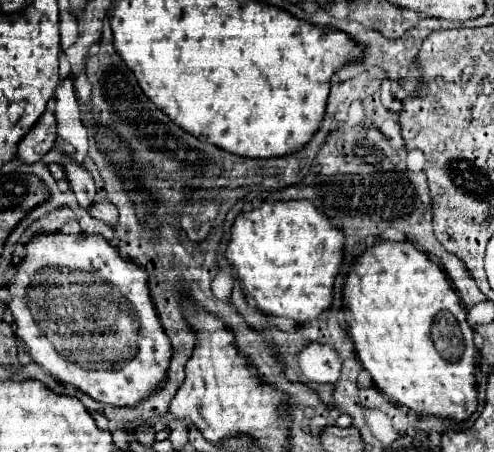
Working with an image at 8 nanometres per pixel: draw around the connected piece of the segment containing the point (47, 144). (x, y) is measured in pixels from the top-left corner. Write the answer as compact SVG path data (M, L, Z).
M45 113L33 127L31 131L23 137L23 141L19 143L17 149L17 159L23 163L35 163L41 161L43 155L53 147L55 143L55 117L49 119L49 113Z

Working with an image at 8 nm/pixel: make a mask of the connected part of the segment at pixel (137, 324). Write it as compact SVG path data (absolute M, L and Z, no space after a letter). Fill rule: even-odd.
M37 233L37 235L33 235L33 239L25 245L25 257L21 259L21 263L15 265L15 279L13 279L11 285L7 285L7 289L9 289L9 293L11 293L11 301L7 303L7 307L9 307L11 313L13 313L15 335L23 341L23 349L29 353L29 357L31 357L35 363L43 365L55 379L77 387L79 391L87 393L87 395L93 397L95 401L101 401L101 403L107 403L107 405L125 407L125 405L135 405L135 403L139 403L143 397L147 397L147 393L151 393L151 389L157 389L159 381L165 377L167 367L169 367L169 359L171 359L171 343L169 343L169 339L167 339L167 335L165 335L165 331L163 331L163 327L161 327L161 323L159 323L159 319L157 319L153 301L151 301L151 297L149 297L147 275L145 275L143 269L139 269L139 265L135 265L135 263L131 263L131 261L127 261L127 259L123 259L123 257L119 255L119 251L117 251L113 245L109 245L109 241L105 241L103 237L99 237L99 235L85 235L85 233L79 233L79 235ZM95 331L113 331L113 333L125 331L127 335L131 335L129 339L133 339L133 345L131 345L131 347L133 347L133 357L125 359L123 367L119 367L119 369L99 369L99 371L93 371L93 369L83 369L83 367L79 367L77 363L65 359L65 357L59 353L59 349L83 349L83 345L79 347L79 345L73 343L73 341L79 341L79 335L83 335L83 333L87 335L87 333L95 333Z

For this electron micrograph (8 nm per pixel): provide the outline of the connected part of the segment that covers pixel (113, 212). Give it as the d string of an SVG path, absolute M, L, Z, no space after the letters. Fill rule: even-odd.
M95 201L95 205L91 205L91 215L103 223L107 223L111 229L115 229L117 219L119 219L119 211L113 203L105 203L105 201Z

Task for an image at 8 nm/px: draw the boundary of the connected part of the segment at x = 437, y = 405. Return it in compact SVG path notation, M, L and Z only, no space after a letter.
M379 237L375 245L367 247L357 257L353 271L347 275L343 299L349 311L347 325L355 353L383 395L417 413L451 417L457 421L467 419L477 409L473 377L477 349L473 345L473 329L467 323L467 313L455 289L449 285L447 275L423 251L409 241Z

